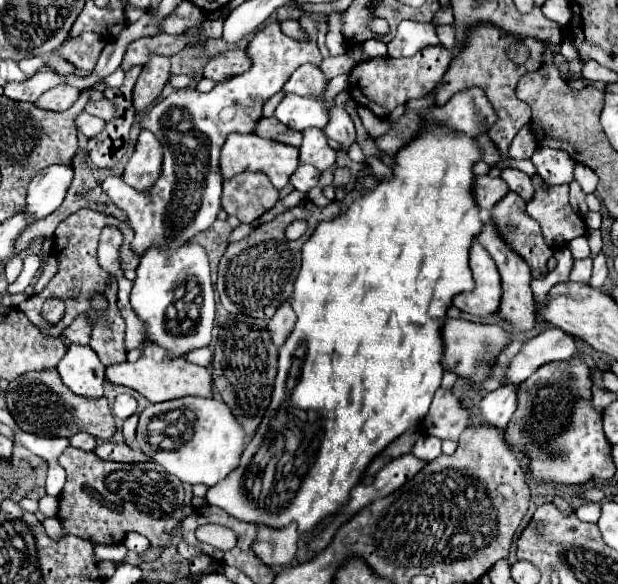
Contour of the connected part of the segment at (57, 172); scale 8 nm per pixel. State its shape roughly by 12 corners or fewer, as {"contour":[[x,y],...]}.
{"contour":[[72,166],[40,170],[28,186],[24,212],[34,220],[62,204]]}

